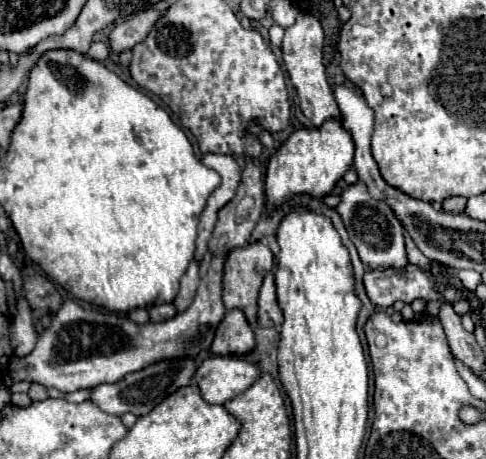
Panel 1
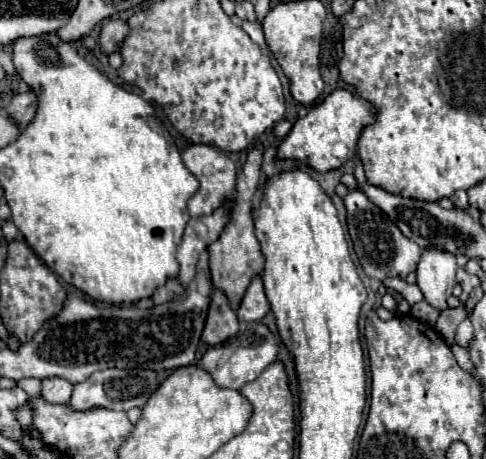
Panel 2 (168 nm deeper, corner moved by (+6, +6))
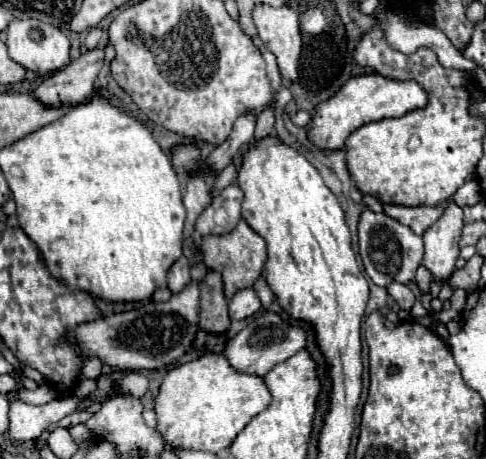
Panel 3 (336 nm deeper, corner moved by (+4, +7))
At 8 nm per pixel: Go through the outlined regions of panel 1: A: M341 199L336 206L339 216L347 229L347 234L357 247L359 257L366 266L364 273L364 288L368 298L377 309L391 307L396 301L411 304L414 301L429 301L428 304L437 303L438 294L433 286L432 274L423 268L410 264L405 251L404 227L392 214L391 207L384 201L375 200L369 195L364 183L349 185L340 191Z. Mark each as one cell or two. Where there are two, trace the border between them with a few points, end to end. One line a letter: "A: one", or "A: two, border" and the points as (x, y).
A: two, border (410, 264), (399, 273), (390, 268), (384, 270), (366, 268)

